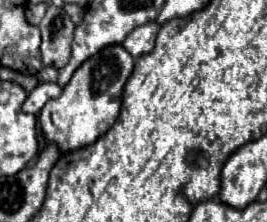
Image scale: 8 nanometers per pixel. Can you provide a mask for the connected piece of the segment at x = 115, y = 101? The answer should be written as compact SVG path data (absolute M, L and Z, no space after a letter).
M123 44L105 46L95 56L85 60L71 76L59 98L49 100L39 112L39 124L49 142L57 142L63 152L77 150L81 144L91 144L117 120L121 110L121 94L127 78L133 72L133 56Z

